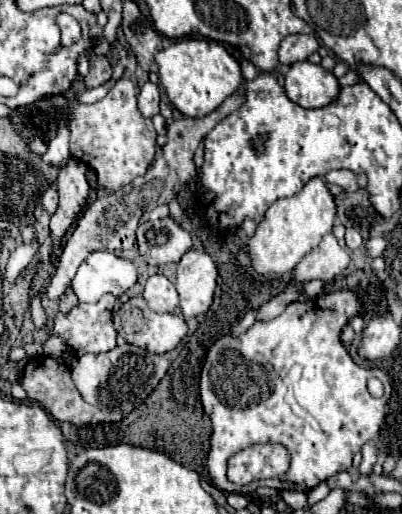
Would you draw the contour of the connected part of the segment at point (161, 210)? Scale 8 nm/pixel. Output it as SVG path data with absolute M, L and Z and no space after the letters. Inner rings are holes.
M158 205L155 209L149 212L145 212L140 219L140 224L145 223L148 220L156 220L164 218L169 215L168 205Z

